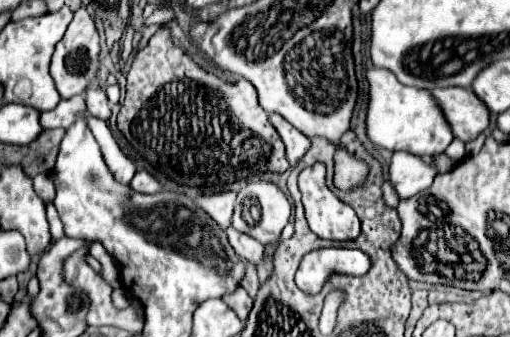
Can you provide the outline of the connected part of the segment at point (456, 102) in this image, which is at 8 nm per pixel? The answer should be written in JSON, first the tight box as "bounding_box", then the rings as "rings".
{"bounding_box":[433,87,489,141],"rings":[[[447,87],[447,89],[433,89],[433,97],[439,101],[441,111],[445,113],[445,119],[449,121],[449,127],[453,129],[453,137],[461,141],[473,141],[481,131],[489,125],[489,109],[473,95],[471,89],[465,87]]]}

